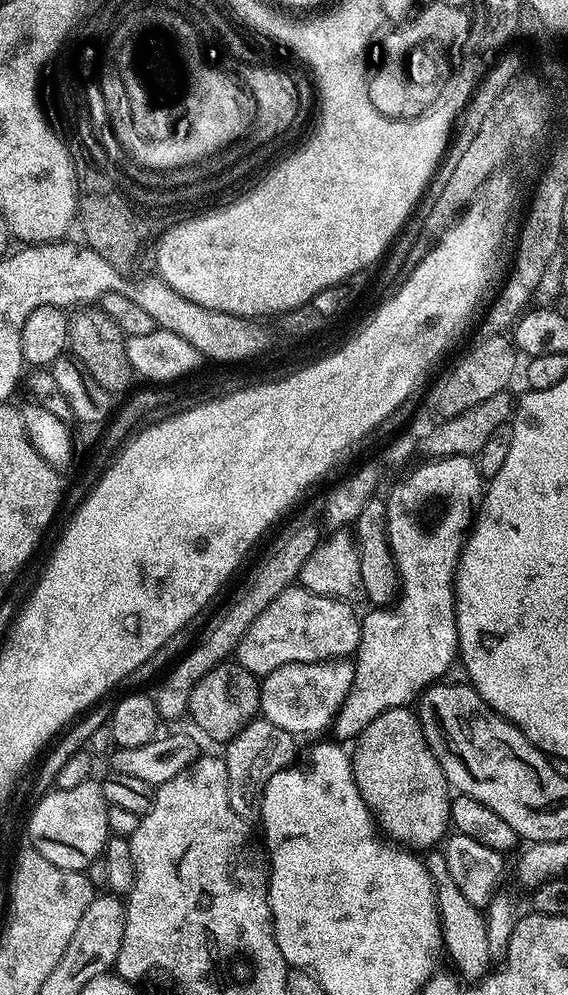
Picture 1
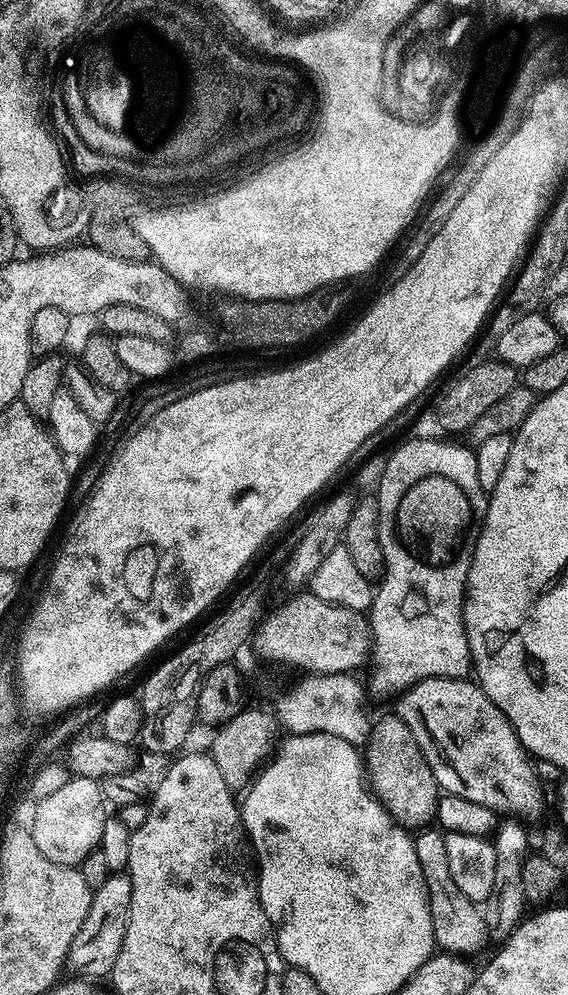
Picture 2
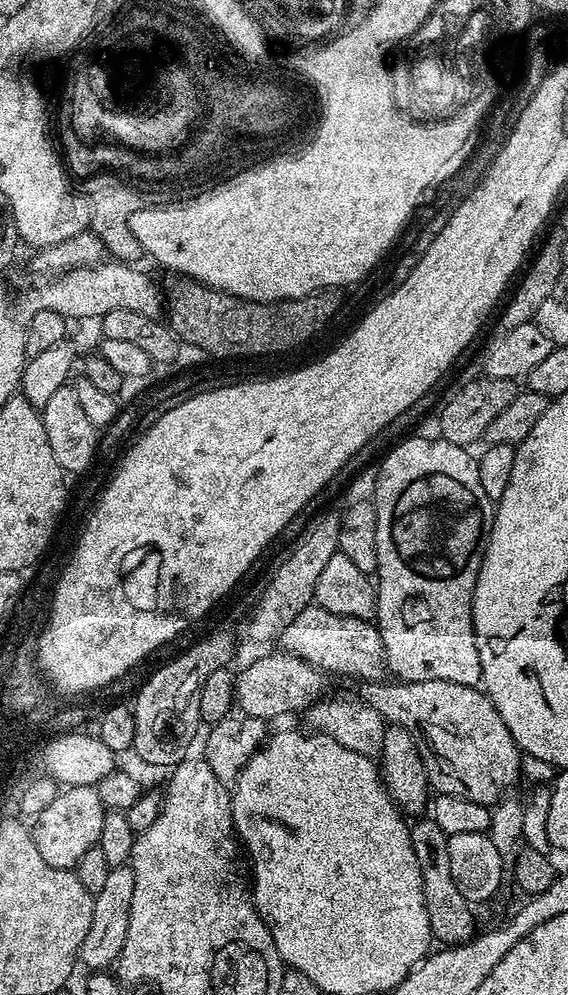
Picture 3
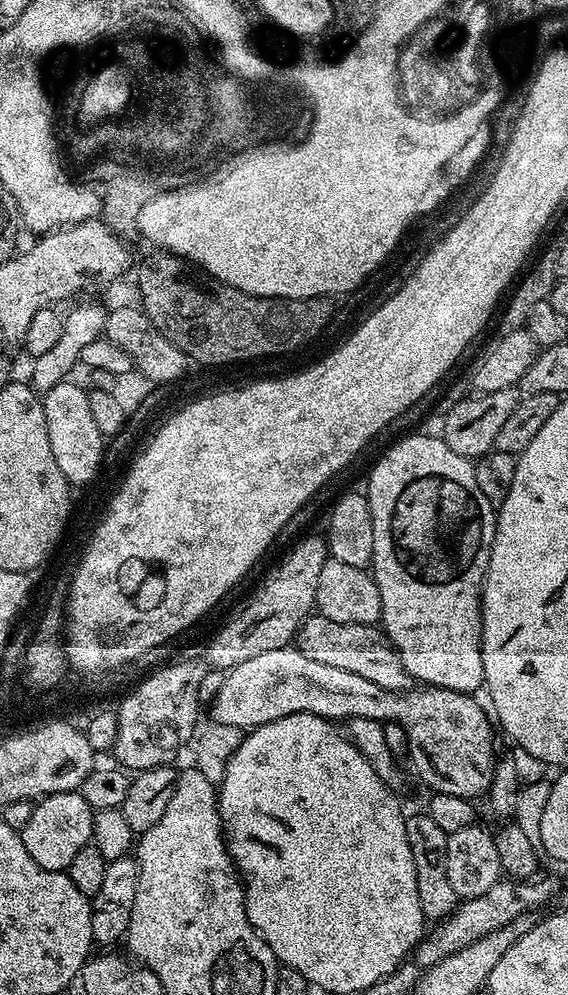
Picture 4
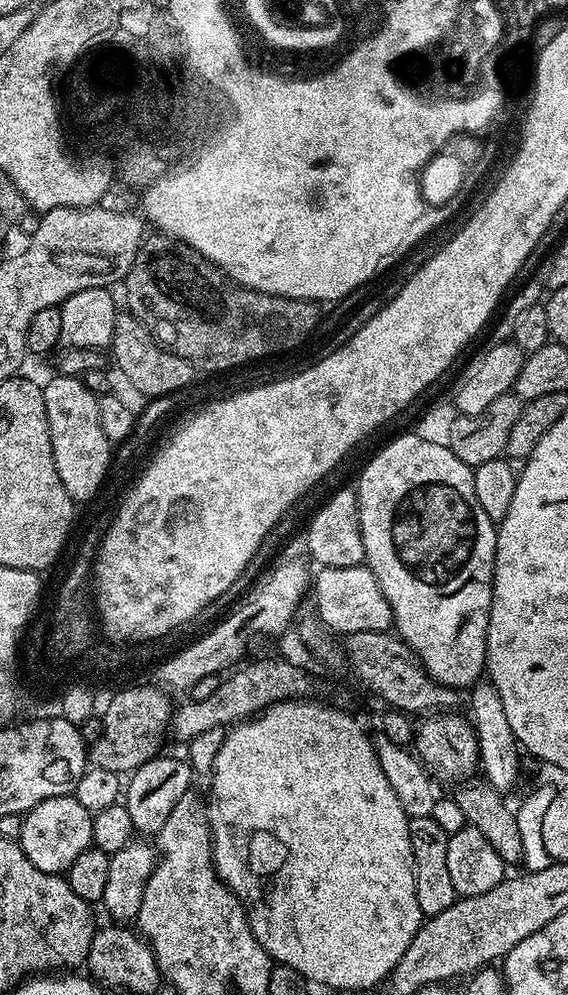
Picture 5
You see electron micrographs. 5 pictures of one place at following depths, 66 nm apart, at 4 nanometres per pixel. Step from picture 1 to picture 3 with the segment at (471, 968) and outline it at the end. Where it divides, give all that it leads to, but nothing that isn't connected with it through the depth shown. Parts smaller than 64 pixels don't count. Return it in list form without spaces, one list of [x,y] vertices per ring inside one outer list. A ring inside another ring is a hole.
[[[420,818],[410,828],[410,842],[414,846],[414,858],[418,858],[418,866],[422,870],[422,894],[426,914],[430,918],[432,935],[441,945],[455,946],[465,944],[477,935],[476,920],[472,917],[473,905],[458,890],[454,882],[454,874],[450,874],[450,846],[448,836],[431,818]]]

